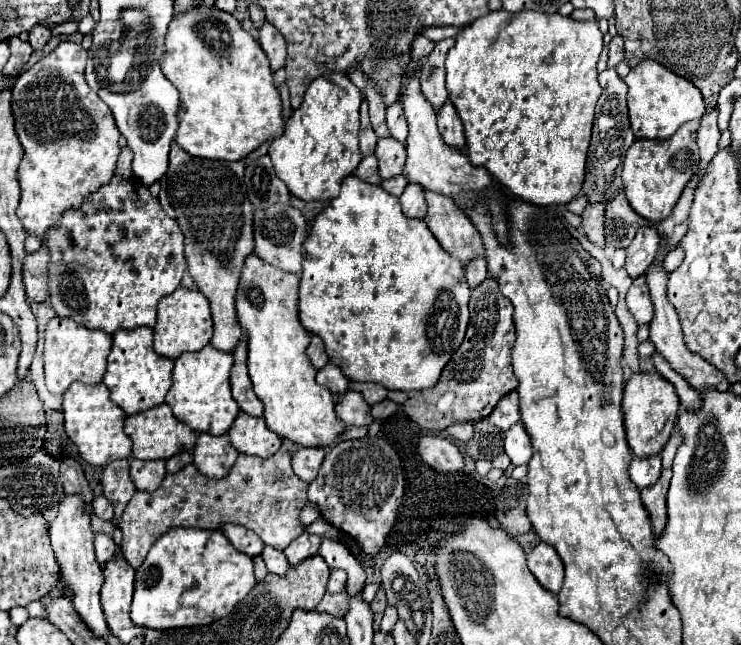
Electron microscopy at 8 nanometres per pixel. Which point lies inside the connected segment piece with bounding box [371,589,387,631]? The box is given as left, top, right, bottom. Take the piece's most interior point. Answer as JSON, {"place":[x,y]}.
{"place":[378,604]}

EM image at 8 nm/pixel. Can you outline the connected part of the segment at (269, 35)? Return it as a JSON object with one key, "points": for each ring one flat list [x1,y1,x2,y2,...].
{"points":[[265,23,265,25,259,29,259,43,261,43,263,51,267,53,267,57,269,57,269,61,271,61,273,73,279,71,279,69,285,65,285,57,287,57,283,35,281,35,277,29,273,29,273,25]]}

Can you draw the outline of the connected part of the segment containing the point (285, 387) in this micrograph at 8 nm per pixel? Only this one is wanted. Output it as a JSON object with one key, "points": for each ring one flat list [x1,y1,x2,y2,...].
{"points":[[255,253,249,255,237,289,237,321,247,335,249,377,265,407,267,427,297,445,327,447,345,431,345,425,335,417,329,389,315,383,317,371,305,355,311,335,299,323,297,289,299,275,285,273,261,261]]}

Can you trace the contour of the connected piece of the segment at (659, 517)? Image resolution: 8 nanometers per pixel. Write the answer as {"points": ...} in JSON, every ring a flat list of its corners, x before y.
{"points":[[663,469,661,479,647,489,641,489,641,501,651,517,653,523,653,533,659,537,665,531,667,525,667,509,665,509,665,497,667,497,667,487,671,479,671,469]]}

